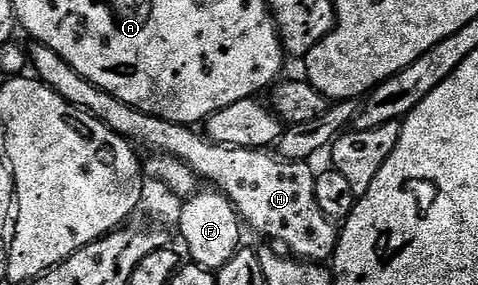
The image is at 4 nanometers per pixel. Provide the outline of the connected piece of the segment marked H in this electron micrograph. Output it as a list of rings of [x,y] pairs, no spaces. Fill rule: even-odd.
[[[33,40],[28,43],[27,62],[32,73],[56,94],[63,96],[63,100],[75,108],[86,110],[116,134],[122,134],[138,147],[154,146],[154,151],[183,160],[183,164],[196,172],[198,179],[205,181],[206,178],[209,181],[206,183],[228,196],[229,203],[236,208],[248,229],[250,226],[282,242],[286,246],[284,249],[294,258],[318,264],[328,263],[332,259],[333,251],[337,248],[339,226],[327,216],[327,212],[323,212],[323,208],[319,208],[319,200],[315,200],[317,174],[309,167],[308,161],[284,158],[281,153],[269,148],[252,150],[219,144],[205,137],[200,129],[136,110],[134,106],[123,104],[123,100],[111,96],[111,92],[91,84],[91,80],[79,76],[79,72],[75,72],[75,68],[71,68],[71,64],[67,64],[67,60],[55,52],[55,48],[47,48],[47,44],[42,42]]]

